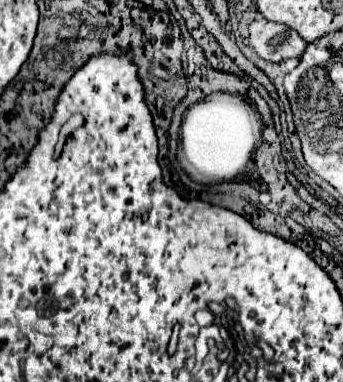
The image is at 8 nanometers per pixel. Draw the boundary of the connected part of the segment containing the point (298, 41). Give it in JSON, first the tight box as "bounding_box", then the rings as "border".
{"bounding_box":[250,16,306,62],"border":[[[260,16],[250,24],[250,46],[258,56],[270,62],[282,62],[286,58],[300,58],[306,40],[302,40],[290,26]]]}

